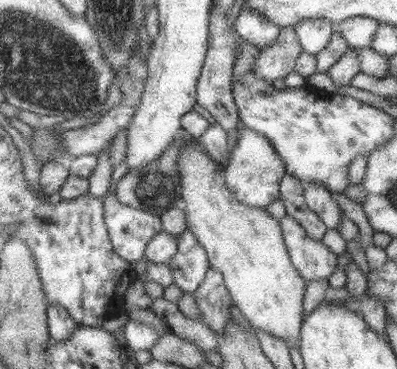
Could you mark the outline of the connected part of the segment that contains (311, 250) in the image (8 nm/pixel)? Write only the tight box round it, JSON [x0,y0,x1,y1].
[281,215,338,282]

